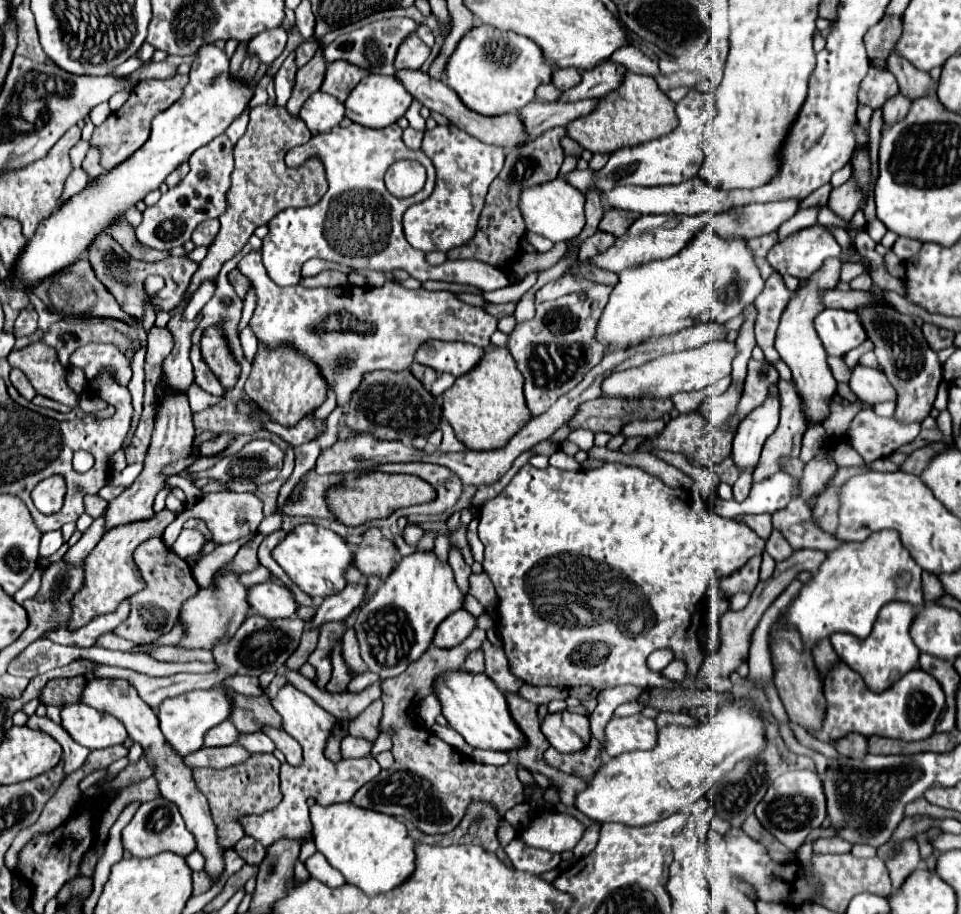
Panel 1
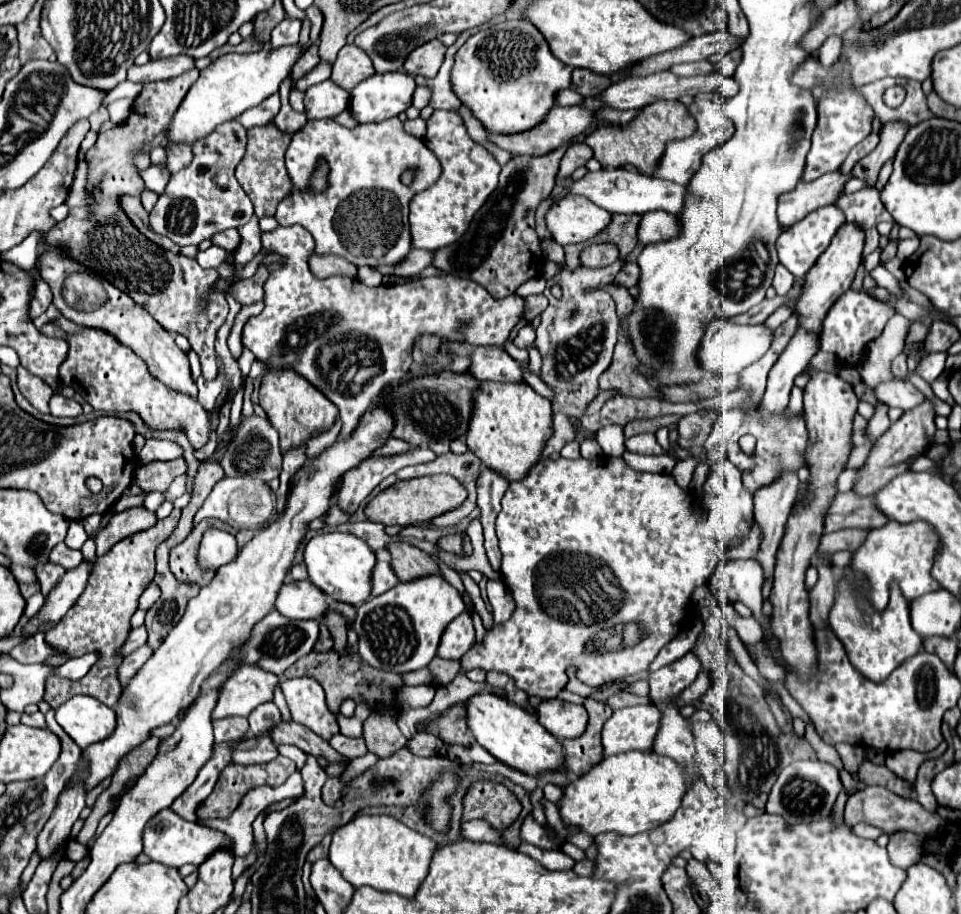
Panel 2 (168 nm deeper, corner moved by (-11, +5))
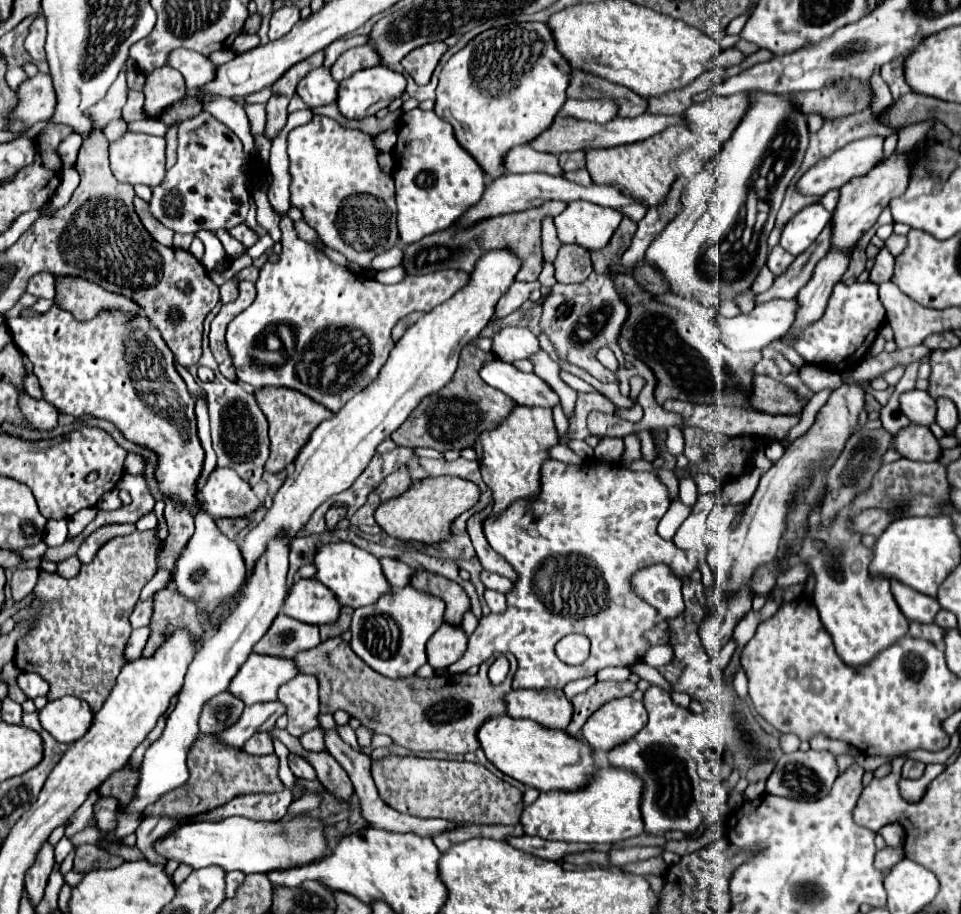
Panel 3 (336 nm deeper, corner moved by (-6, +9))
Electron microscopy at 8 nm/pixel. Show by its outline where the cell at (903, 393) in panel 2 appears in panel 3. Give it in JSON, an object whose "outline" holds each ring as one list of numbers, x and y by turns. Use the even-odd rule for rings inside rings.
{"outline":[[909,390,909,392,903,392,901,398,901,410,903,414,913,422,913,424,923,424,923,426,929,426,933,420,935,420,935,400,923,392,923,390]]}

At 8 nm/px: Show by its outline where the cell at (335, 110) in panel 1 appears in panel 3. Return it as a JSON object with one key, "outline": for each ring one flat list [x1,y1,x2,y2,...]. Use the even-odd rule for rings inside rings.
{"outline":[[315,68,311,70,297,86,297,94,303,98,303,102,309,108,327,106,337,100,337,88,339,84,333,80,331,72,327,68]]}

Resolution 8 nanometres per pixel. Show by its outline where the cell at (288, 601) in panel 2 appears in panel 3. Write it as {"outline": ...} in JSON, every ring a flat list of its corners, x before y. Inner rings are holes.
{"outline":[[299,578,283,602,287,616,307,624,331,624,337,620,339,608,333,592,315,578]]}

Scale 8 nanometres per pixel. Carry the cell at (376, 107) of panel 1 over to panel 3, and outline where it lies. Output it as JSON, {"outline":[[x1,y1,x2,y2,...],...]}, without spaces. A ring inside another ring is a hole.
{"outline":[[379,64,365,68,339,84,337,104,345,118,375,116,381,108,387,108,393,100,401,98,407,80,403,74]]}

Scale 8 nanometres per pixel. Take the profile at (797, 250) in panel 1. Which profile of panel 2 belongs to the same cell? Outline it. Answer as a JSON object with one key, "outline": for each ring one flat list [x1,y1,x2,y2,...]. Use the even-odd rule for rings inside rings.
{"outline":[[824,206,818,208,814,212,810,212,806,218,802,218,798,224,794,224,790,230,782,232,778,238,778,258,780,262,796,276,796,278,804,278,806,272,814,266,814,262,818,260,818,256,828,248,832,236,836,234,836,230,844,224,844,214,840,208,836,206]]}

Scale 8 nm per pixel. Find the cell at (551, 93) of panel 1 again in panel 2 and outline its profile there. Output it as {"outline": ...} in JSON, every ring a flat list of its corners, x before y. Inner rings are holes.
{"outline":[[570,88,556,96,556,104,560,104,560,106,580,106,582,102,584,102,584,98,578,96,578,92,572,92]]}

